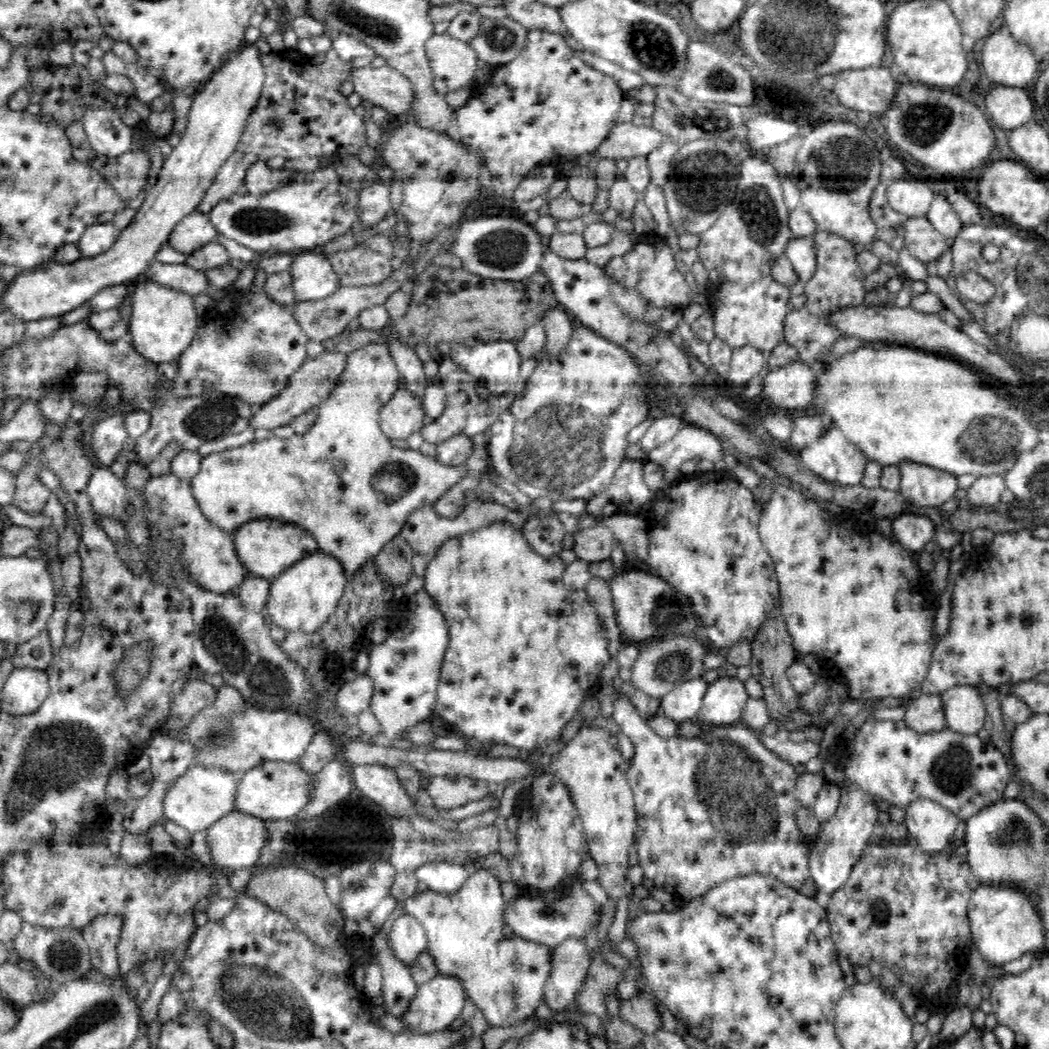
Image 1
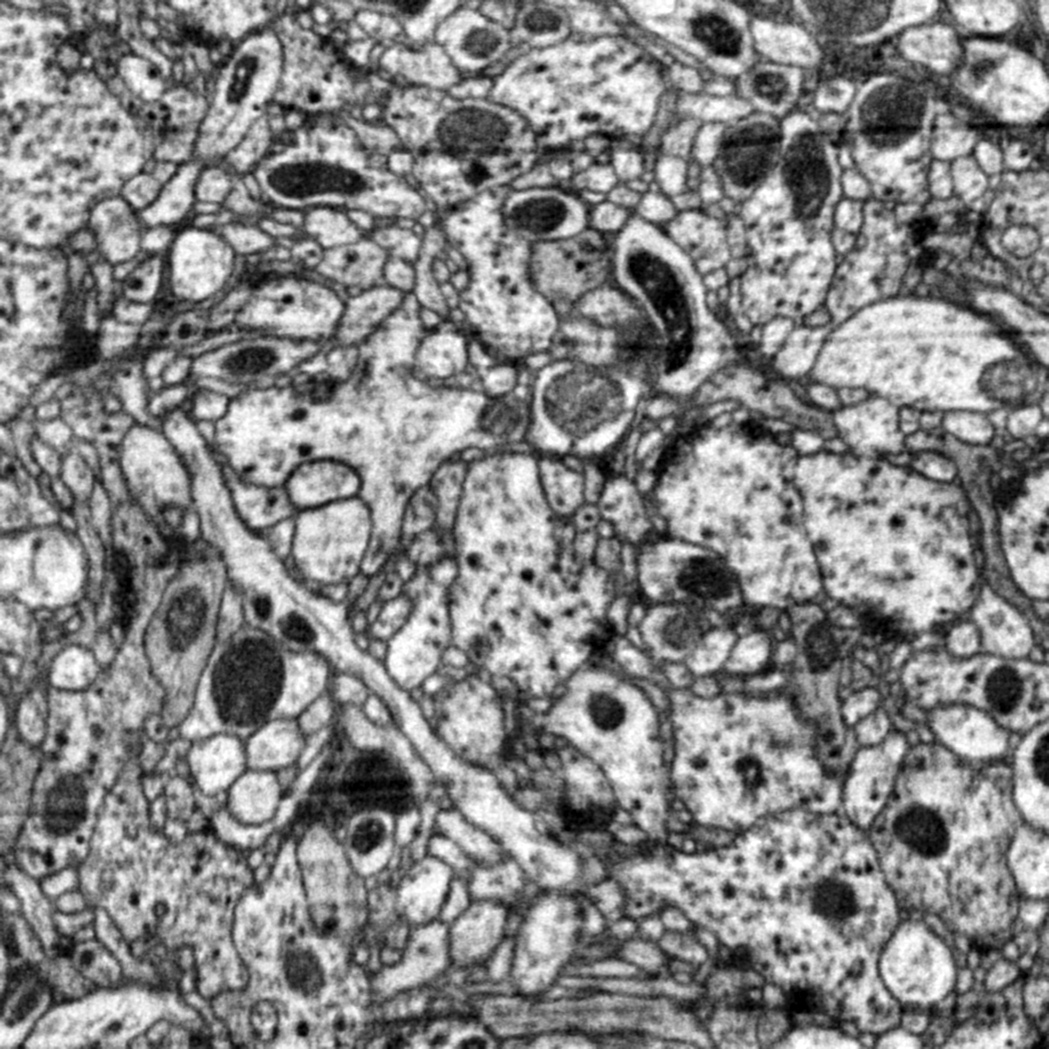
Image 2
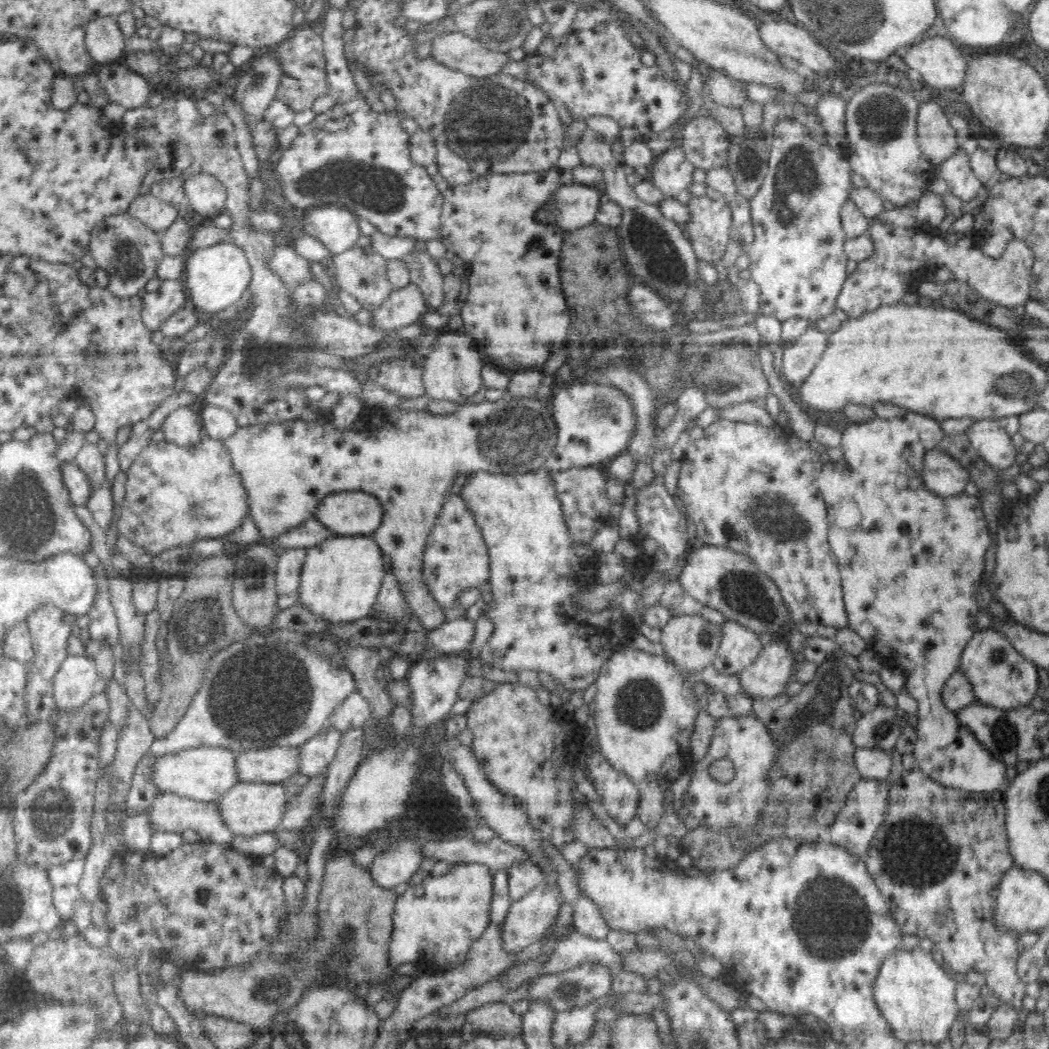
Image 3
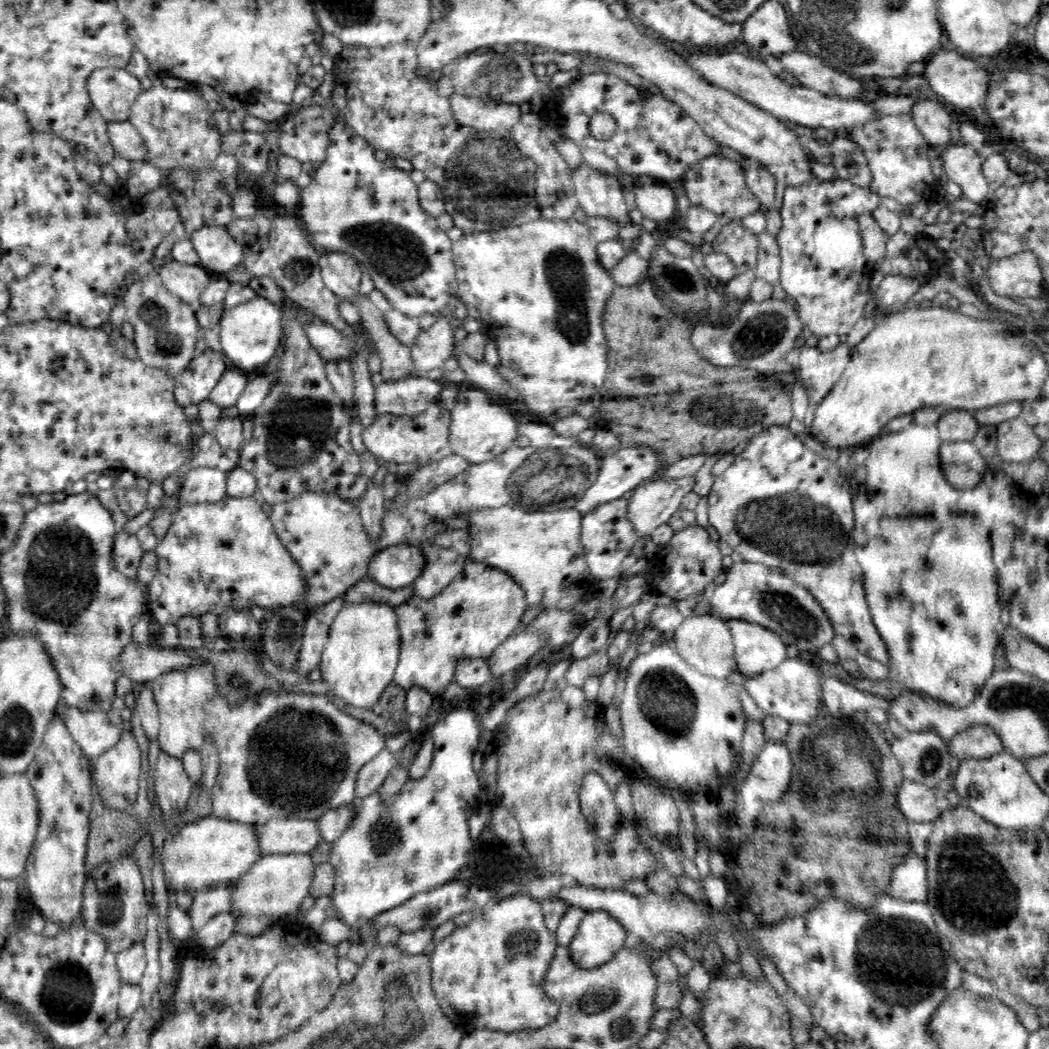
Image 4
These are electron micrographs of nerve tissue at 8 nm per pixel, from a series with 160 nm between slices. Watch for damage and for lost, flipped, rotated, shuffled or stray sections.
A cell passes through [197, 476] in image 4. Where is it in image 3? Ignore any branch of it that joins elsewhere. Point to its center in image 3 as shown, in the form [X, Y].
[182, 427]

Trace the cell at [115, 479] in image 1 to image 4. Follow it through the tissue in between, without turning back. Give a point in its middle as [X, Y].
[223, 555]

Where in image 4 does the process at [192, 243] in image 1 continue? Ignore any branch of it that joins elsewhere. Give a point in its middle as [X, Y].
[216, 249]

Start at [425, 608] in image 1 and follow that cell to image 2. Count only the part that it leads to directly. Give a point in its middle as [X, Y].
[414, 651]

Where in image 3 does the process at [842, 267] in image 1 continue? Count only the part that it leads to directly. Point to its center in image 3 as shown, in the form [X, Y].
[903, 257]

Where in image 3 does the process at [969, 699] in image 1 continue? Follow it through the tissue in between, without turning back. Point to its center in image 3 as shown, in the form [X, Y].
[1002, 680]

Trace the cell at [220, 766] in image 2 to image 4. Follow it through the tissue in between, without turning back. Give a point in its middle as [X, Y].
[210, 851]

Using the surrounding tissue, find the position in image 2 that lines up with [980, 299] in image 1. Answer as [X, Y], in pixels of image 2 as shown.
[1021, 236]

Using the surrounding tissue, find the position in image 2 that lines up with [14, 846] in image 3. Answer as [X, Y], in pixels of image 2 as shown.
[26, 865]

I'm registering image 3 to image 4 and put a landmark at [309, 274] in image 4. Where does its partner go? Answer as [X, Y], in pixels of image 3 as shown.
[296, 226]

